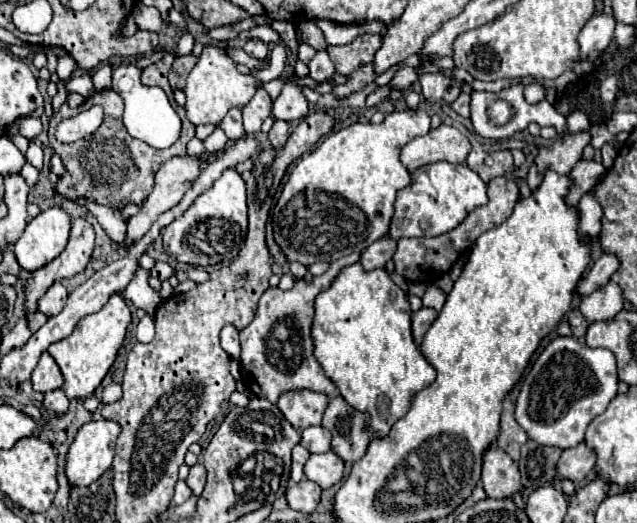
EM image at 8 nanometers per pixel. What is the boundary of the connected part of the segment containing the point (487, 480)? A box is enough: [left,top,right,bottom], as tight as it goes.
[482,446,522,498]

